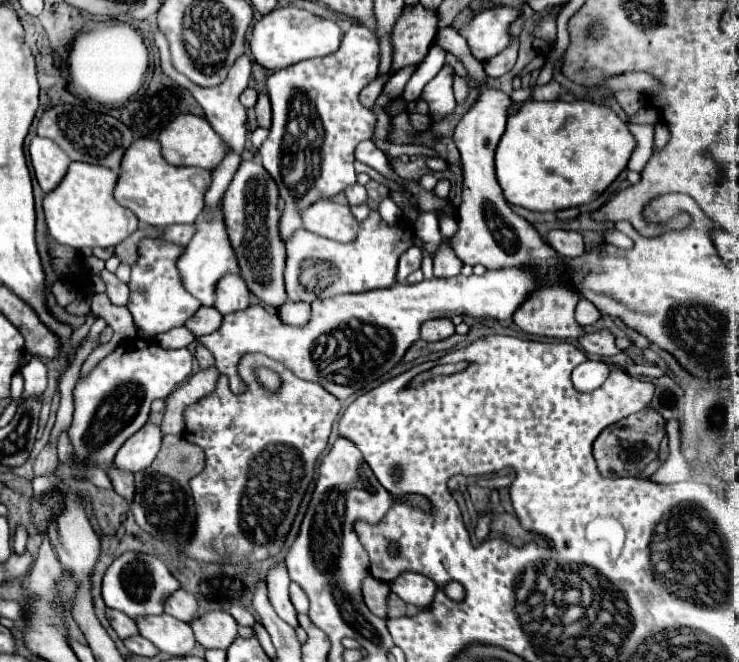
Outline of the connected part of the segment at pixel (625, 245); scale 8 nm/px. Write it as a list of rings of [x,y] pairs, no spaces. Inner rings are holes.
[[[610,230],[610,232],[606,234],[606,242],[608,242],[608,244],[614,244],[614,246],[618,246],[618,248],[622,248],[622,250],[630,250],[630,248],[634,246],[634,242],[632,242],[626,234],[622,234],[622,232],[618,232],[618,230]]]

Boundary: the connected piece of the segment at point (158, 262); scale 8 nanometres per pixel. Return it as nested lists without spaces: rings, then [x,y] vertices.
[[[142,238],[138,244],[138,260],[132,264],[132,276],[128,280],[128,310],[132,312],[134,324],[142,330],[144,338],[184,326],[184,322],[202,306],[200,300],[192,298],[192,294],[184,290],[180,272],[176,268],[180,254],[184,254],[182,246],[172,246],[172,242],[158,238]]]

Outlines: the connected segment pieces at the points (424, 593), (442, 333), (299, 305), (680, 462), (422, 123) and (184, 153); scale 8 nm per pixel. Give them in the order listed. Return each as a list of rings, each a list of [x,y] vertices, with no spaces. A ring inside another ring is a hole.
[[[400,574],[392,584],[390,590],[398,594],[406,604],[414,604],[418,608],[428,608],[434,598],[434,584],[420,574]]]
[[[436,318],[422,324],[422,340],[436,342],[454,334],[454,324],[448,318]]]
[[[286,302],[284,308],[280,308],[278,316],[292,326],[304,326],[310,320],[310,304],[306,302]]]
[[[672,452],[670,458],[666,462],[662,462],[662,466],[652,474],[652,480],[660,482],[660,484],[682,482],[688,478],[692,478],[692,468],[678,452]]]
[[[418,113],[409,114],[409,121],[413,127],[418,131],[427,131],[430,124],[429,115],[422,115]]]
[[[180,114],[174,118],[162,132],[160,132],[160,144],[162,144],[162,154],[170,164],[176,166],[202,166],[202,168],[216,168],[224,154],[226,146],[224,140],[212,130],[206,118],[194,116],[194,114]]]

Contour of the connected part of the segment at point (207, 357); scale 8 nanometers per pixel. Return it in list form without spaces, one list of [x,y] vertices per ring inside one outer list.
[[[198,346],[198,348],[196,348],[196,360],[198,360],[198,364],[200,364],[200,370],[206,370],[208,366],[214,364],[214,358],[212,358],[210,350],[206,350],[204,346]]]

